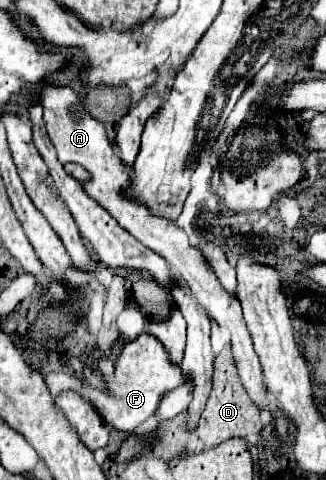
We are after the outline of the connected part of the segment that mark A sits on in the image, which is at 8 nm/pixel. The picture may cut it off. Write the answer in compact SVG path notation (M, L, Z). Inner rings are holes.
M44 86L42 88L42 106L44 106L44 122L46 122L46 130L48 136L54 144L54 148L58 150L58 158L62 164L66 162L74 162L80 164L88 170L90 178L88 182L84 182L84 190L90 198L94 198L124 230L128 230L136 240L140 240L144 246L148 246L150 250L158 252L166 262L168 268L172 268L172 274L178 278L182 278L188 286L188 292L206 308L206 312L224 328L230 330L232 336L232 352L234 352L234 360L238 366L238 374L240 380L246 388L246 392L250 394L250 398L260 404L264 410L270 410L274 414L274 422L276 422L276 434L280 438L286 438L288 434L288 420L284 416L284 412L280 412L276 406L268 406L266 404L266 386L264 386L264 378L262 378L262 368L260 362L256 358L254 346L252 346L252 338L248 334L246 322L242 318L242 308L240 302L234 294L228 294L222 286L220 280L216 278L216 274L212 274L212 268L204 262L204 254L200 254L200 250L196 250L196 246L190 244L188 236L174 224L168 222L166 218L156 218L154 214L148 214L148 210L144 206L138 206L126 192L130 190L130 182L132 182L132 174L126 166L120 164L120 158L114 154L106 130L104 126L94 120L82 106L80 98L76 92L72 92L70 88L54 88L54 86ZM70 108L76 108L80 112L80 118L72 118L70 116Z

